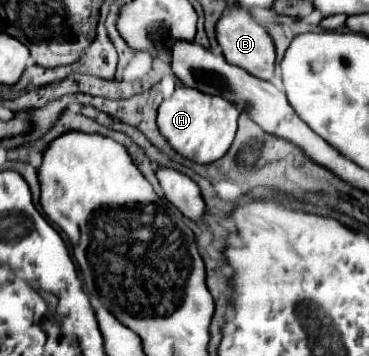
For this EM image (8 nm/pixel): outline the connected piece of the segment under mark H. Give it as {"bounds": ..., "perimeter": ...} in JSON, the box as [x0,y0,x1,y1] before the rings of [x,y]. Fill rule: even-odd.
{"bounds":[157,87,239,163],"perimeter":[[[191,87],[175,89],[169,99],[163,99],[159,105],[157,125],[163,137],[171,143],[171,147],[181,153],[183,157],[195,163],[213,163],[227,153],[231,141],[237,131],[239,109],[235,103],[223,97],[211,97]]]}

